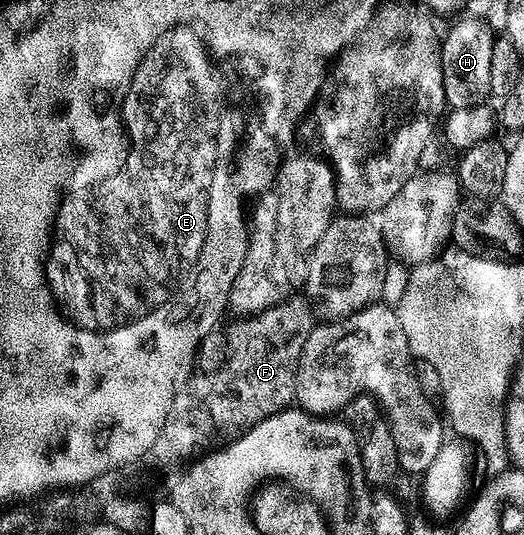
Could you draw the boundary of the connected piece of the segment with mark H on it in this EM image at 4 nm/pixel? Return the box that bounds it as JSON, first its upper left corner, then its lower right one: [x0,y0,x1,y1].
[440,18,494,108]

